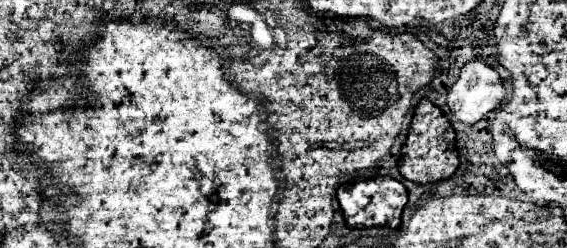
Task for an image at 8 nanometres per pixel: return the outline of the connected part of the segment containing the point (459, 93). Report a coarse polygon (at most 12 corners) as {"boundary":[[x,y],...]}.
{"boundary":[[483,60],[465,64],[447,94],[451,114],[479,122],[505,98]]}

